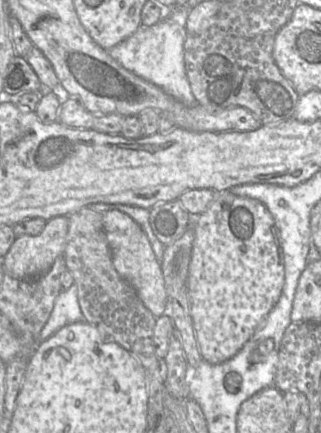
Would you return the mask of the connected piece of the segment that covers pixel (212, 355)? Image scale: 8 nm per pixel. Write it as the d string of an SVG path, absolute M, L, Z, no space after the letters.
M217 193L203 214L192 217L195 238L187 280L190 311L202 359L220 364L242 349L279 300L284 257L274 219L260 201Z

